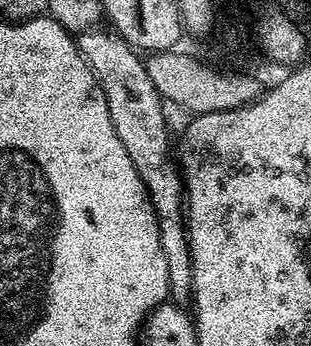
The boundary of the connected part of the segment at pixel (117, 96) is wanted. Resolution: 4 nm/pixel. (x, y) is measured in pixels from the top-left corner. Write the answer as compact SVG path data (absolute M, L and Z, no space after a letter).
M88 30L80 33L76 37L77 48L81 52L81 57L86 60L93 69L93 75L97 78L97 84L103 90L103 94L107 98L107 110L111 114L111 126L115 126L115 134L119 134L119 142L123 142L123 150L127 150L127 158L131 158L131 162L135 166L135 170L139 174L139 178L145 184L145 191L149 194L149 206L153 209L153 214L157 218L157 233L159 234L159 242L163 246L163 254L167 258L167 278L169 279L169 295L176 303L185 306L190 303L191 293L193 290L193 279L191 278L191 258L189 257L189 235L185 233L185 206L183 203L183 181L181 178L181 169L175 159L174 153L171 151L171 144L169 148L169 132L165 129L165 112L161 96L155 90L155 86L151 82L151 78L145 69L145 61L140 55L132 48L132 46L125 41L122 36L118 36L111 30L101 32L102 30Z

